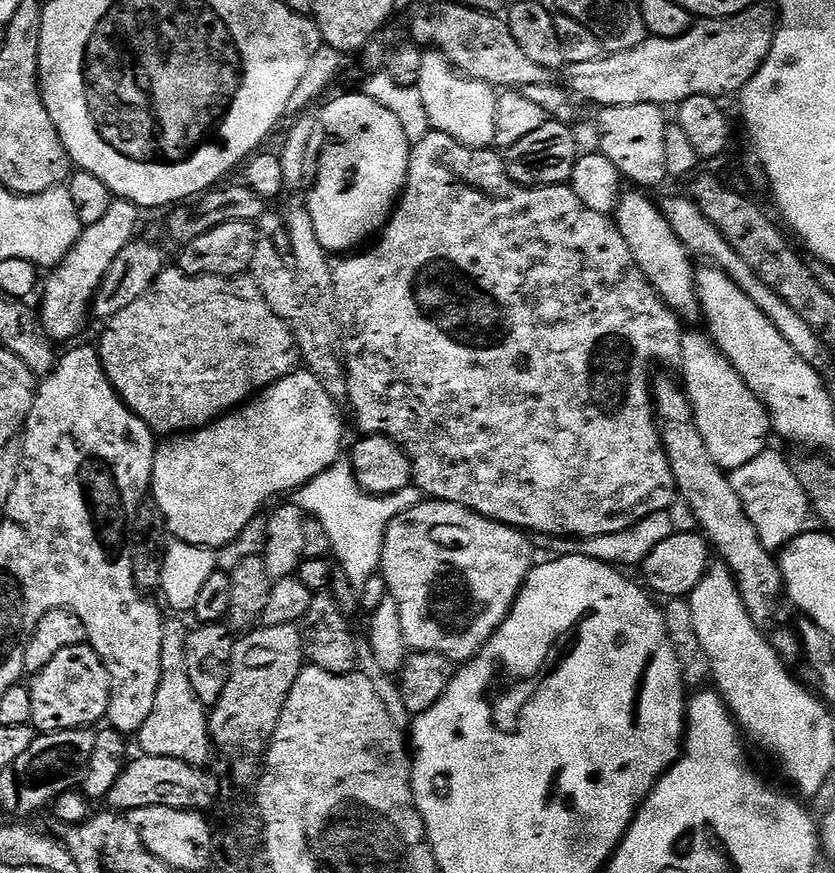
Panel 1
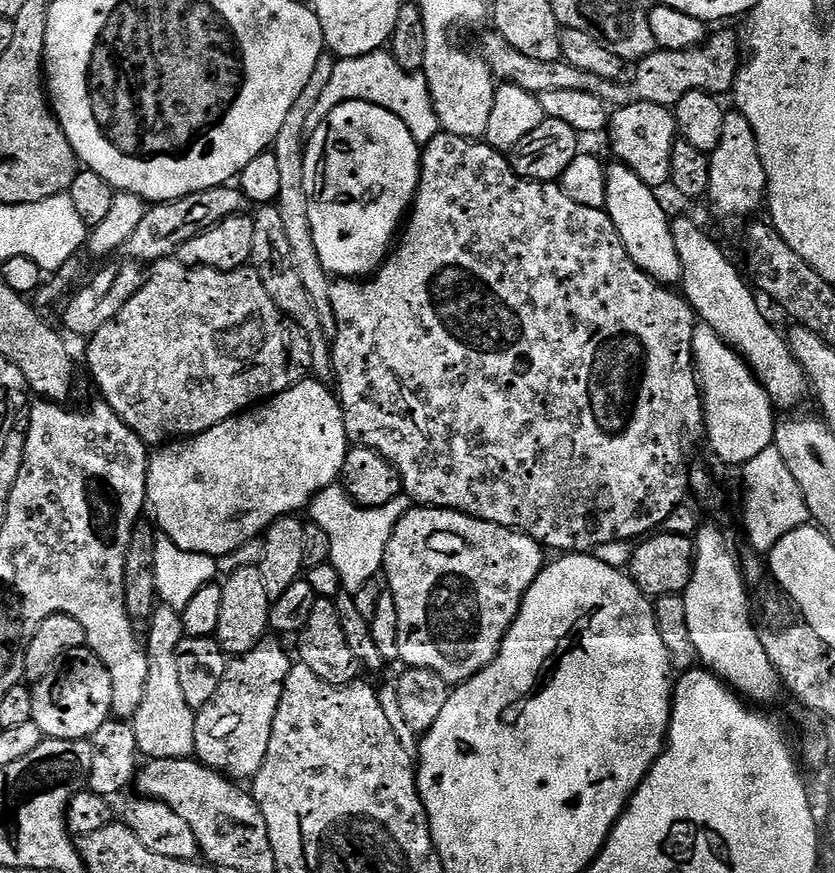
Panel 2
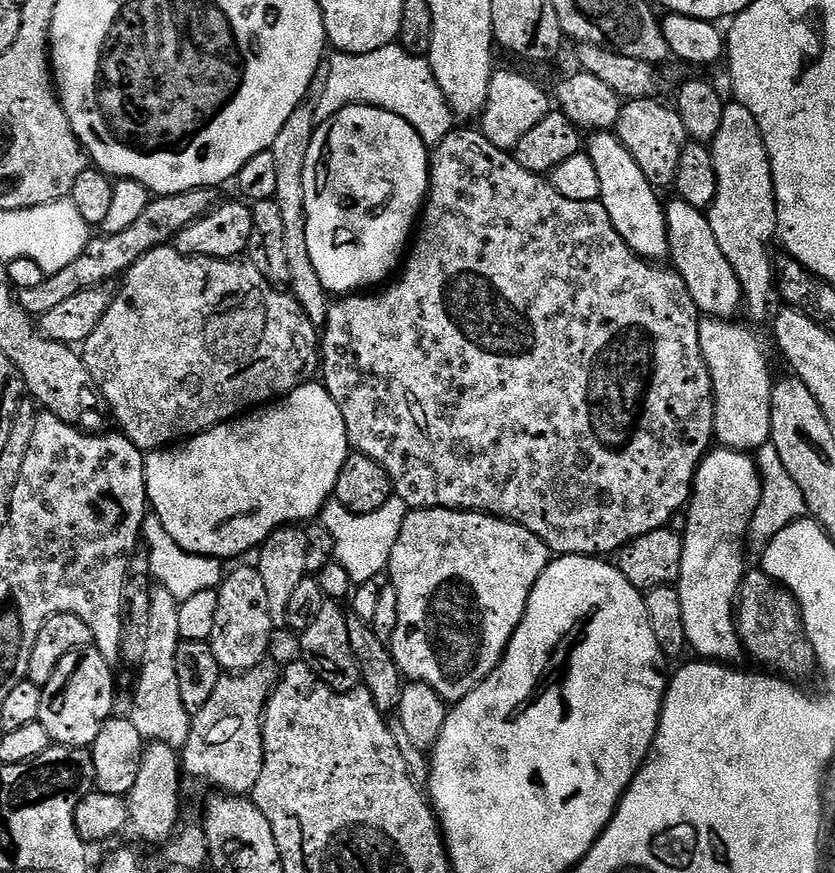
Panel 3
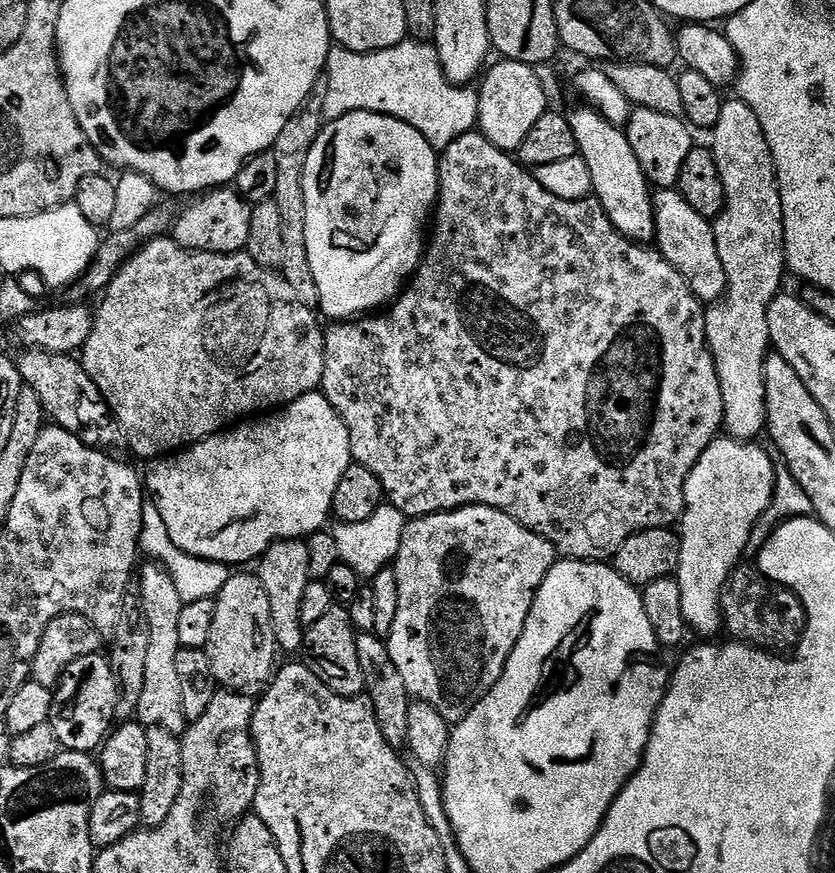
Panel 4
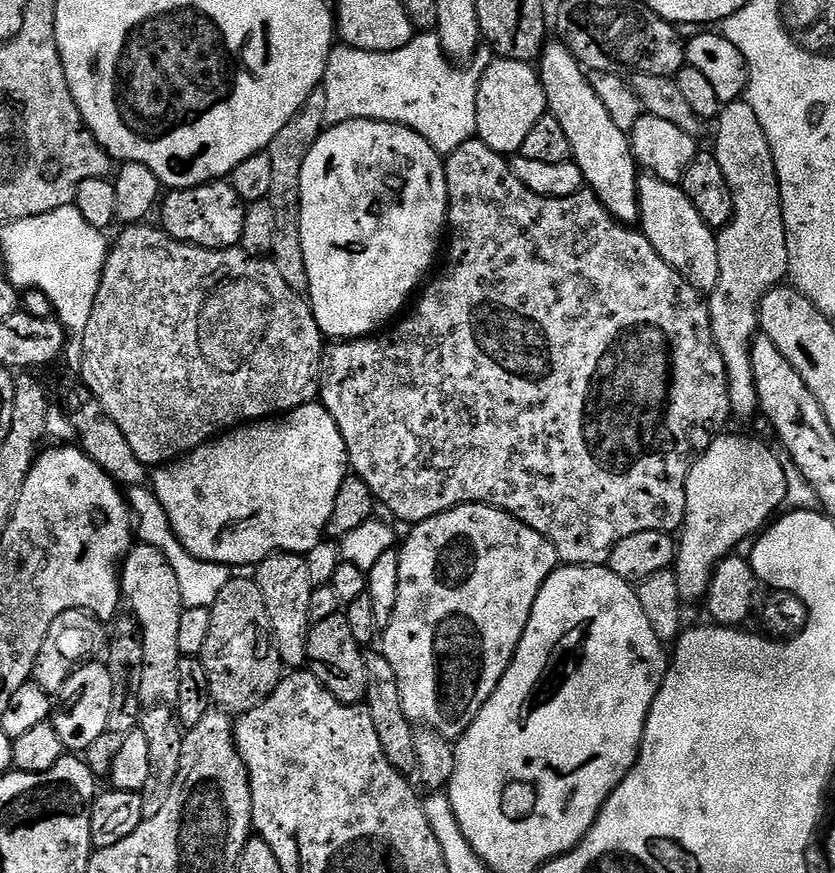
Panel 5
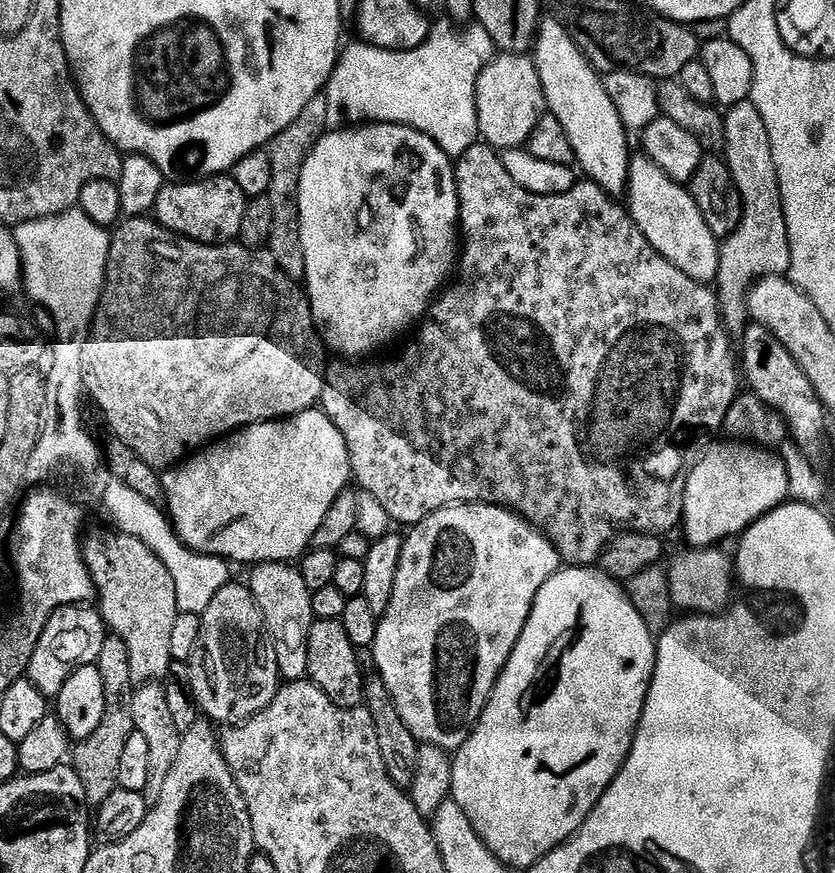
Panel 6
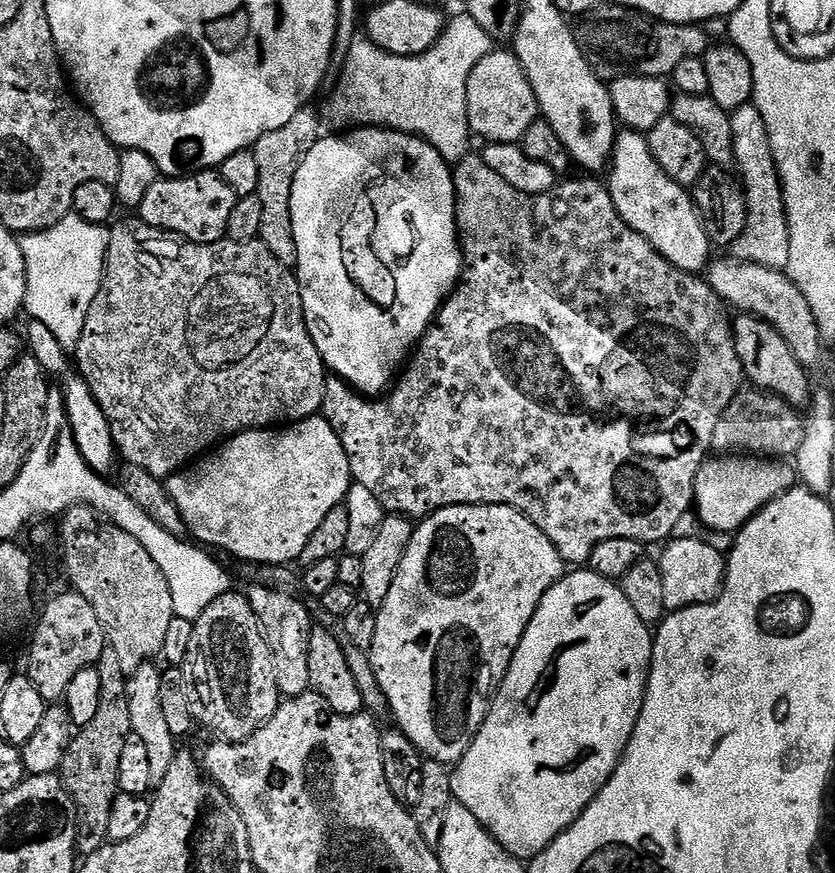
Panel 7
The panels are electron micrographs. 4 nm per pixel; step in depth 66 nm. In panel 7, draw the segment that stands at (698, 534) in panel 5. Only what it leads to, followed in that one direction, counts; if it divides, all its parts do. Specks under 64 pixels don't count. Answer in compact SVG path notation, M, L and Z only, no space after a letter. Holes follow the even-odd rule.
M720 454L713 458L705 459L696 475L696 487L694 489L694 511L700 518L700 523L705 529L714 532L726 532L735 534L757 515L768 507L772 500L778 497L797 483L797 473L791 463L780 458L761 458L747 454Z

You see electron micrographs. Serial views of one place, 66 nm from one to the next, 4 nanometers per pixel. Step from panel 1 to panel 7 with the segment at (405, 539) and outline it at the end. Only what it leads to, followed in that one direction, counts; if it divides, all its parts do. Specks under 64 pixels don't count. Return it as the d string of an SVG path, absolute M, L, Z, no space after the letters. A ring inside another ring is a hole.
M455 504L449 508L440 508L415 525L410 546L406 546L402 562L398 566L398 574L394 574L394 586L390 586L386 602L382 602L376 613L378 627L374 629L374 646L370 655L378 686L382 686L382 694L386 694L388 707L391 715L396 715L399 730L408 736L413 746L427 759L449 766L460 763L460 759L472 745L472 739L488 717L490 701L508 672L516 648L522 642L522 634L526 634L526 626L530 626L530 618L534 618L544 595L560 581L565 572L566 565L554 542L550 542L550 538L546 538L546 534L542 534L542 530L538 530L538 526L530 522L530 518L505 504Z

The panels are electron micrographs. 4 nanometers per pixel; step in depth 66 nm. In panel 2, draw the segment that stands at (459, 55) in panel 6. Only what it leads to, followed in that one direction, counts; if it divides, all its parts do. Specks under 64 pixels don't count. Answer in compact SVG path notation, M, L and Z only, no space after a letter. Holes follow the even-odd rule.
M388 50L371 52L358 58L336 60L334 74L330 74L330 83L324 87L318 102L314 102L314 110L310 110L306 117L306 133L311 134L318 130L330 110L334 110L346 100L370 102L398 114L398 118L406 122L406 130L414 134L416 143L421 146L430 143L442 130L423 71L407 72L402 66L398 66L398 62Z

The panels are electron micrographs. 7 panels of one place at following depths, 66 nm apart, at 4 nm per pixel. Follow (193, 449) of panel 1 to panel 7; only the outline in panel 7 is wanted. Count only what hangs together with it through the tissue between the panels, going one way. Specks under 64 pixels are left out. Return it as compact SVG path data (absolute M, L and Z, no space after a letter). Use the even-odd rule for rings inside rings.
M317 414L299 420L297 424L250 428L230 436L195 462L167 477L166 483L170 498L174 498L193 541L209 549L221 548L240 560L249 560L252 566L288 566L299 561L302 550L306 550L306 542L310 542L310 534L322 526L322 518L347 500L348 489L354 481L338 434L334 434L323 415Z

